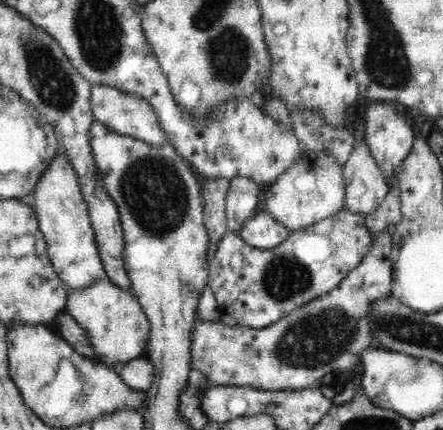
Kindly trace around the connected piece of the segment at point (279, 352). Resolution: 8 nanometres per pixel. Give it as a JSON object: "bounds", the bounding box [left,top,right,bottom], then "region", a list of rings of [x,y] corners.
{"bounds":[191,232,393,391],"region":[[[381,232],[374,235],[371,250],[333,290],[313,299],[311,302],[293,310],[279,322],[262,329],[228,326],[221,321],[195,320],[191,343],[192,368],[198,370],[213,385],[249,386],[255,390],[283,391],[303,390],[321,386],[321,378],[331,372],[361,369],[361,356],[367,348],[377,346],[371,329],[374,305],[379,298],[391,296],[393,288],[393,265],[390,254],[392,251],[392,236]]]}

